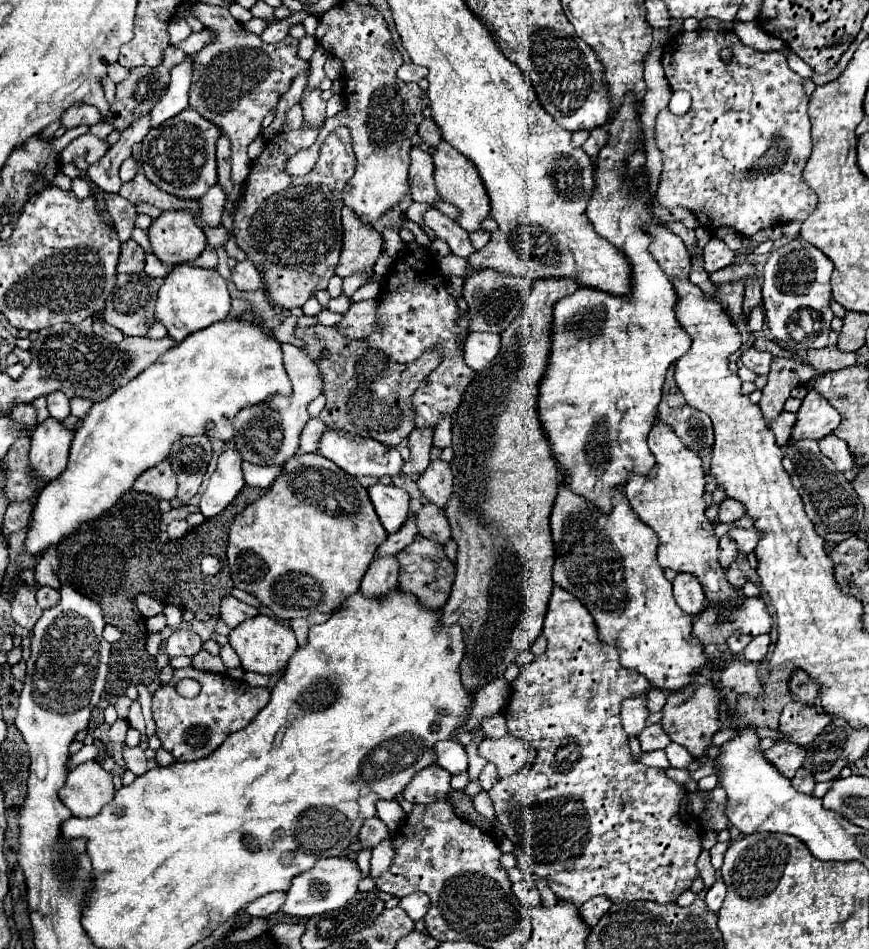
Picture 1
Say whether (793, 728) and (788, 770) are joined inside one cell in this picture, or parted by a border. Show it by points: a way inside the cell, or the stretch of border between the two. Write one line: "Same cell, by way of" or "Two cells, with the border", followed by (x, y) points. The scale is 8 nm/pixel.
Two cells, with the border (785, 739), (787, 741), (794, 742), (794, 744), (799, 744), (800, 746), (806, 747)

